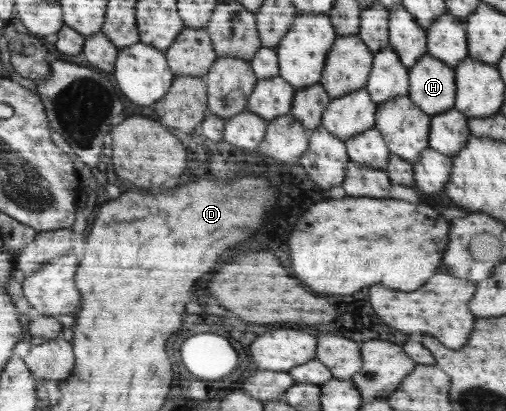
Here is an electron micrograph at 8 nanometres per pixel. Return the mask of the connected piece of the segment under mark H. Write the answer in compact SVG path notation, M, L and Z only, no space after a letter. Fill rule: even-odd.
M431 55L421 56L409 72L409 97L428 116L440 115L455 108L456 71L445 61Z

